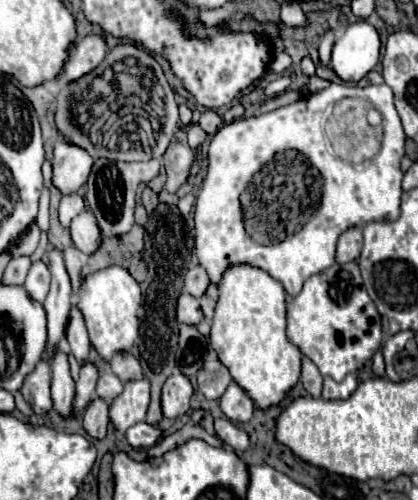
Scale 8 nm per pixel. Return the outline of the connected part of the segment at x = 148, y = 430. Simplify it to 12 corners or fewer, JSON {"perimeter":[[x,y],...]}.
{"perimeter":[[139,422],[125,440],[133,448],[149,448],[161,438],[161,428]]}

